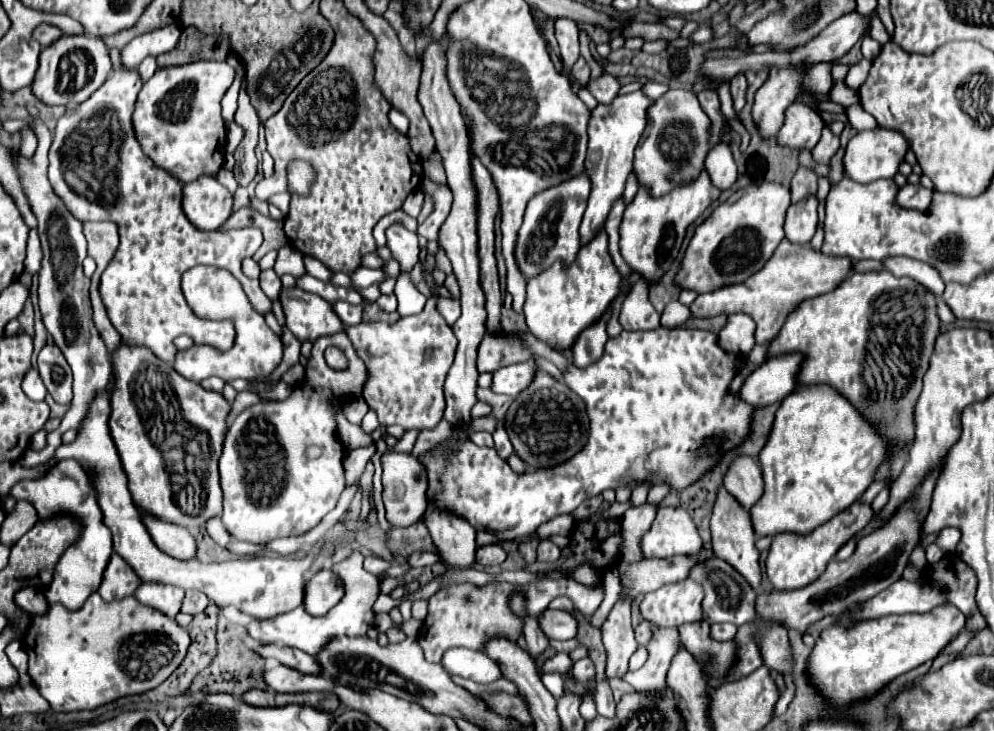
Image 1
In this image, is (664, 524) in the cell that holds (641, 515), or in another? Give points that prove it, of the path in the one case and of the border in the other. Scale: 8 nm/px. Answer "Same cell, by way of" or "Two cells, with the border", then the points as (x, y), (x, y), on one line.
Two cells, with the border (643, 559), (641, 551), (638, 550), (639, 539), (641, 539), (645, 531), (649, 530), (659, 507)

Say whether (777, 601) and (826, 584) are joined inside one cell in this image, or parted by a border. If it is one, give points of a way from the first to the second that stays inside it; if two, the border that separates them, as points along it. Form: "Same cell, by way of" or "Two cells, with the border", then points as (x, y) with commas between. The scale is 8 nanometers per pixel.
Same cell, by way of (802, 597)

